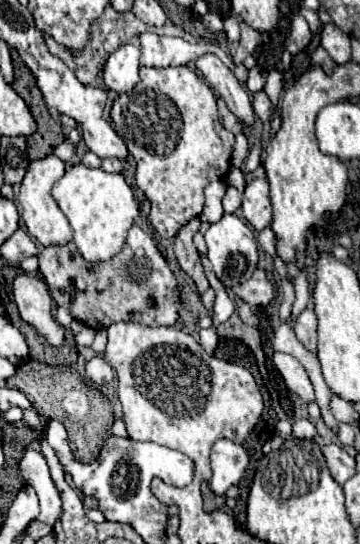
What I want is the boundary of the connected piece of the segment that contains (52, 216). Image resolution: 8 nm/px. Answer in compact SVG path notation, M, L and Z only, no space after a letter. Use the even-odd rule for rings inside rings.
M48 155L44 159L32 161L26 177L20 185L20 195L18 201L22 205L22 219L26 223L28 235L42 247L50 247L50 245L66 245L72 241L72 229L68 227L68 219L64 217L64 213L56 207L50 191L52 185L64 175L64 163L60 159L56 159L56 155Z

